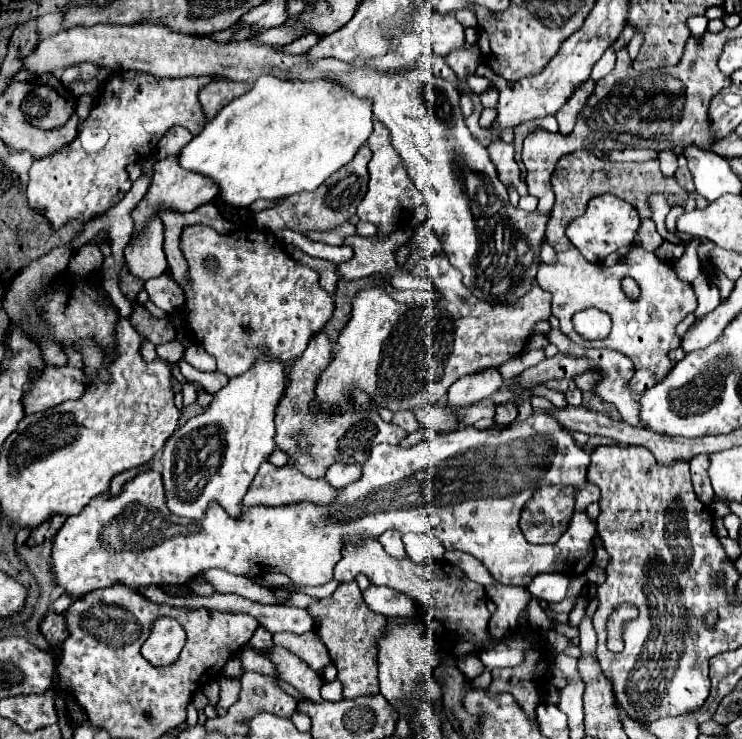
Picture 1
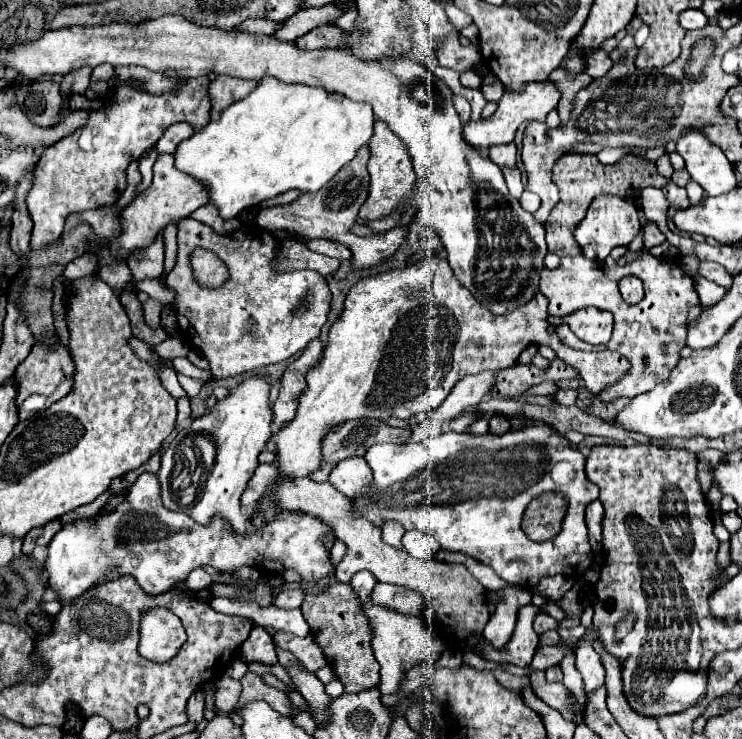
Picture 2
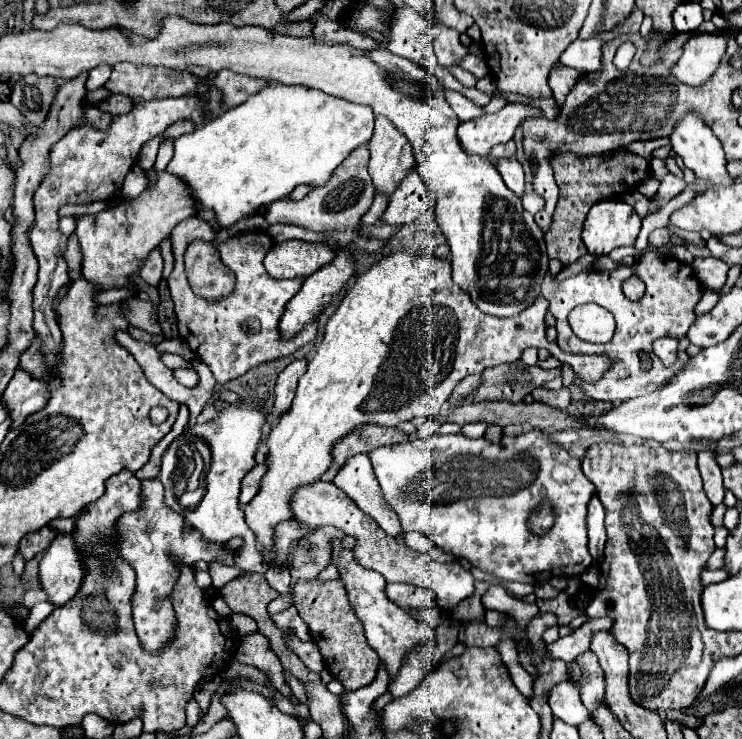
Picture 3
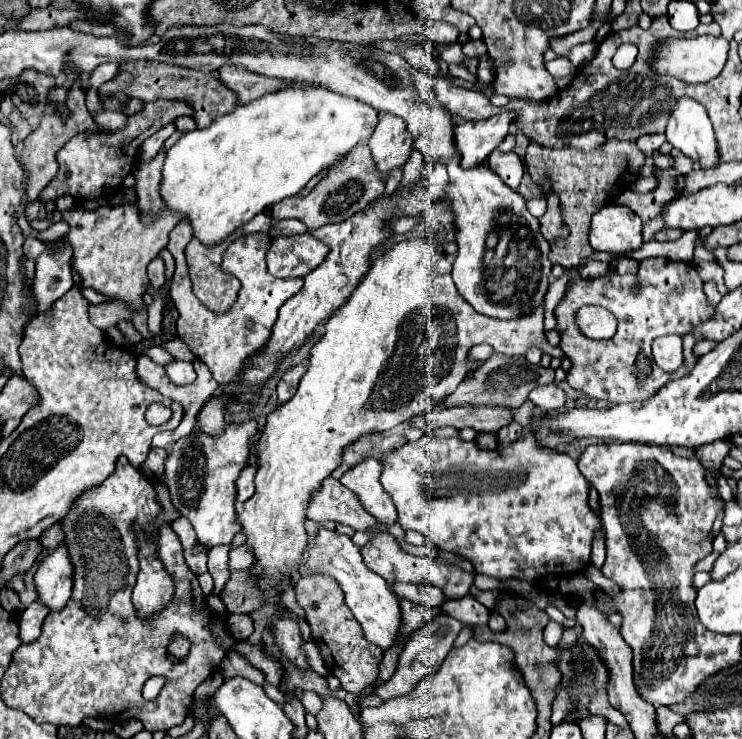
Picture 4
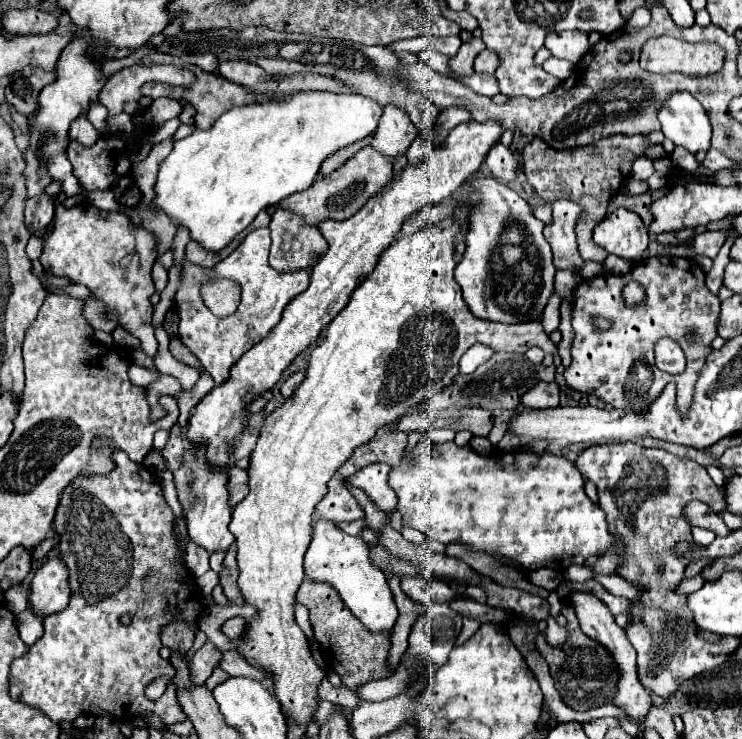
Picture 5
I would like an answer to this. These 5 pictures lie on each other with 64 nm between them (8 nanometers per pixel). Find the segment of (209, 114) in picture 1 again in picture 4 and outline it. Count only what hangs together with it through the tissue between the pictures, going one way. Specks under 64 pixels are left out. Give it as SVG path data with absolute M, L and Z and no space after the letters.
M222 66L218 70L218 80L236 94L238 104L248 104L250 100L256 100L266 92L276 92L286 86L292 86L290 82L272 80L268 76L258 76L236 66Z

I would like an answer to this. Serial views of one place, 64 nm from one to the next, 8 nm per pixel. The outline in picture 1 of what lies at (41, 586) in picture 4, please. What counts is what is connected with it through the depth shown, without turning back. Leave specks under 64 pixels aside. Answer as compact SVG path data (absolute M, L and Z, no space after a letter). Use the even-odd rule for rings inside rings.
M538 412L526 420L514 420L512 424L508 426L492 426L488 430L476 430L474 426L466 426L466 428L460 428L456 432L448 432L448 434L440 434L432 440L422 440L420 444L412 446L412 448L400 448L400 446L392 446L392 444L378 444L372 454L370 454L370 460L362 466L362 478L356 480L354 484L348 484L346 488L338 488L338 498L334 504L330 506L318 506L318 504L282 504L278 508L270 508L270 506L254 506L254 508L244 508L240 512L238 518L232 518L228 516L226 512L222 512L220 504L210 504L204 518L202 520L188 520L188 518L180 518L176 514L172 514L166 506L166 492L164 492L164 484L162 484L162 474L160 472L154 472L154 470L146 470L146 472L140 472L138 476L134 476L132 480L128 480L120 494L112 496L110 492L102 492L102 496L96 496L94 500L90 500L90 504L86 504L86 508L82 508L80 514L76 516L70 516L66 520L66 524L58 530L56 534L56 542L54 542L54 560L52 560L52 572L54 572L54 578L56 578L56 584L62 586L66 590L66 594L70 594L72 598L78 598L78 596L84 596L88 594L90 590L98 590L98 588L108 588L108 586L114 586L114 584L126 584L126 586L136 586L136 588L144 588L144 586L162 586L162 584L186 584L190 578L194 576L200 576L204 574L206 570L210 568L220 568L220 570L226 570L230 574L238 574L238 576L260 576L262 572L282 572L286 574L296 586L320 586L320 584L326 584L328 580L332 580L332 570L336 566L336 562L342 558L342 548L346 544L354 544L354 546L360 546L364 538L372 538L376 540L380 534L384 534L386 530L396 530L400 534L408 534L408 532L422 532L422 534L430 534L434 536L446 550L458 550L458 552L466 552L466 554L472 554L474 558L478 558L486 568L488 572L492 574L492 578L500 584L512 584L512 586L528 586L532 582L532 578L536 574L542 574L542 572L566 572L568 564L576 560L576 576L584 574L588 570L588 566L594 562L594 544L592 544L592 538L596 534L596 522L586 514L586 506L592 504L592 502L598 502L598 488L594 484L588 484L586 480L586 470L590 466L590 454L580 448L572 434L562 428L552 416L548 416L548 412ZM544 484L570 484L570 486L576 486L578 488L578 494L576 494L576 510L574 510L574 516L572 516L572 522L568 526L568 530L562 534L562 538L556 542L556 544L546 544L546 546L536 546L536 544L530 544L526 542L524 534L520 532L520 526L518 526L518 520L520 520L520 510L522 506L528 502L528 498L532 496L532 492ZM160 618L153 627L150 638L142 646L142 656L150 664L172 664L184 646L184 630L172 618Z

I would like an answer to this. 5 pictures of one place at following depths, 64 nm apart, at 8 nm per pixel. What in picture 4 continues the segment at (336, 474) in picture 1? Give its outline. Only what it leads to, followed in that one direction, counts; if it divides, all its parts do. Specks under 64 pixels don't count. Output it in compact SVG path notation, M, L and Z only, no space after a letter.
M362 460L362 464L356 464L350 472L344 472L340 482L358 496L362 508L380 524L394 524L396 508L380 484L380 474L382 466L378 460Z

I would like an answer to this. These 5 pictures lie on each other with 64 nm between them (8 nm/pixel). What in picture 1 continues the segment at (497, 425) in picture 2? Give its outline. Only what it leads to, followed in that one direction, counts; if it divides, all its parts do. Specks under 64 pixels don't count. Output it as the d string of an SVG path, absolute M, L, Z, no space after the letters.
M514 400L496 406L496 424L506 426L506 424L510 424L512 420L516 420L516 416L518 416L518 404L516 404Z

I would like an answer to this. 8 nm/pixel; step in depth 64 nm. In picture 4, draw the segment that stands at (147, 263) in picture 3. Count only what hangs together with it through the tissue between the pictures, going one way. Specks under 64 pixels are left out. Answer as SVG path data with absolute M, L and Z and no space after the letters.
M156 256L148 264L148 280L150 280L154 290L160 290L164 286L164 282L166 282L166 278L164 278L164 262L162 262L160 256Z

